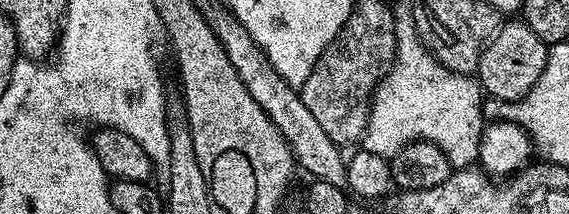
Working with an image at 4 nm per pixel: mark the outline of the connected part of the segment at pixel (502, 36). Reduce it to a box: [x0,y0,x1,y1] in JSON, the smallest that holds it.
[476,19,548,100]

